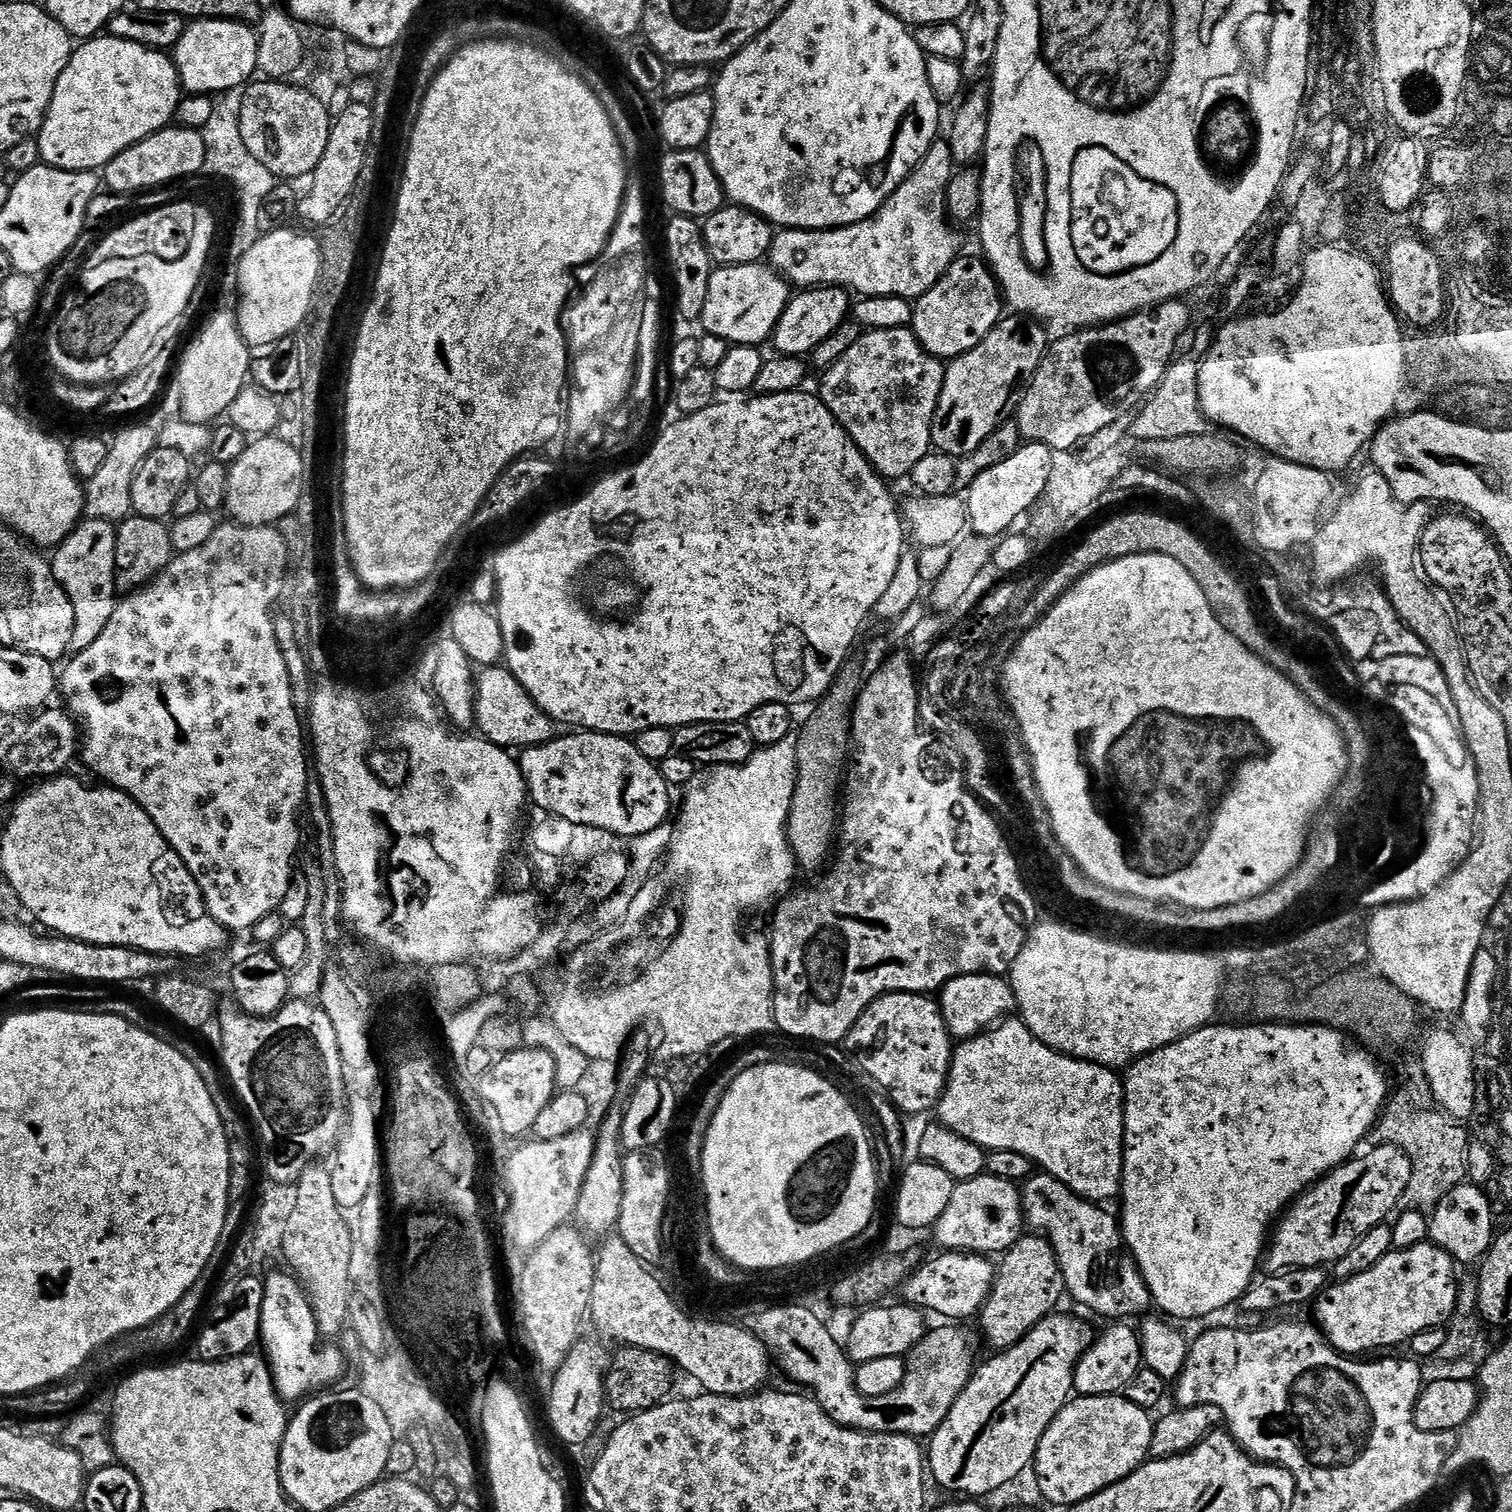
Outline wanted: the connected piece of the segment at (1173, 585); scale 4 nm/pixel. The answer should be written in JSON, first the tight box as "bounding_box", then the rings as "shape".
{"bounding_box":[1002,552,1348,911],"shape":[[[1147,552],[1138,556],[1123,556],[1118,560],[1111,560],[1109,564],[1098,566],[1092,572],[1087,572],[1081,580],[1072,587],[1066,595],[1061,596],[1047,612],[1041,616],[1040,621],[1028,632],[1019,637],[1016,649],[1005,659],[1002,665],[1002,696],[1006,701],[1014,719],[1018,720],[1021,727],[1021,738],[1033,762],[1033,772],[1036,775],[1036,784],[1041,791],[1041,800],[1046,802],[1046,807],[1053,819],[1054,834],[1056,840],[1066,848],[1077,866],[1089,877],[1093,885],[1109,888],[1120,892],[1122,895],[1137,896],[1138,898],[1167,902],[1169,905],[1179,906],[1184,910],[1196,909],[1209,911],[1212,908],[1234,906],[1244,900],[1258,898],[1283,881],[1292,868],[1298,866],[1301,855],[1306,847],[1306,829],[1310,821],[1322,808],[1329,803],[1330,797],[1340,788],[1344,775],[1348,770],[1348,751],[1344,745],[1344,735],[1340,733],[1340,727],[1326,715],[1318,706],[1314,706],[1304,697],[1304,693],[1288,679],[1287,676],[1271,668],[1258,658],[1234,634],[1230,634],[1218,622],[1206,594],[1202,594],[1202,586],[1194,582],[1194,574],[1182,566],[1182,562],[1174,562],[1174,558],[1166,558],[1166,554],[1154,554]]]}

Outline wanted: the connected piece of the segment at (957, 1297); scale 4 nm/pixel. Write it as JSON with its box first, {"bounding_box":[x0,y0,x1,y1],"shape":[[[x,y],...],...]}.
{"bounding_box":[898,1250,997,1322],"shape":[[[944,1250],[933,1260],[925,1259],[918,1269],[899,1288],[898,1296],[903,1303],[923,1310],[925,1313],[937,1312],[940,1316],[945,1316],[948,1322],[968,1322],[971,1318],[979,1317],[986,1298],[996,1281],[997,1265],[991,1264],[987,1255],[978,1252],[958,1252],[955,1250]]]}

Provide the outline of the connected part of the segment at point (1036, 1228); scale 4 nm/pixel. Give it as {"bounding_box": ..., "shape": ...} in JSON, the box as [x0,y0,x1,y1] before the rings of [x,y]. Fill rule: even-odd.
{"bounding_box":[1021,1172,1152,1322],"shape":[[[1045,1172],[1034,1174],[1026,1180],[1021,1189],[1025,1223],[1035,1232],[1044,1235],[1051,1243],[1058,1258],[1059,1268],[1062,1270],[1065,1293],[1082,1307],[1094,1312],[1098,1316],[1108,1318],[1110,1322],[1122,1322],[1133,1319],[1132,1316],[1143,1317],[1152,1308],[1152,1296],[1146,1286],[1141,1272],[1137,1270],[1135,1261],[1128,1260],[1125,1266],[1118,1266],[1114,1270],[1114,1277],[1110,1270],[1118,1250],[1123,1249],[1123,1232],[1119,1219],[1115,1213],[1110,1214],[1101,1205],[1072,1192],[1064,1183]]]}

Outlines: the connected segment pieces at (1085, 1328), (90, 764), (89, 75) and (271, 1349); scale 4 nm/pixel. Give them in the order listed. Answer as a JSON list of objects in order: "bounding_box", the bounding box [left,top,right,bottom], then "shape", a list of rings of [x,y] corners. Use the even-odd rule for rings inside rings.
[{"bounding_box":[926,1312,1096,1498],"shape":[[[1055,1312],[1047,1316],[1042,1320],[1026,1336],[1022,1338],[1021,1342],[1016,1343],[1013,1347],[1005,1348],[997,1351],[990,1360],[984,1361],[973,1371],[972,1378],[967,1384],[966,1389],[959,1395],[958,1401],[954,1402],[954,1406],[951,1407],[950,1414],[943,1420],[942,1426],[932,1435],[926,1448],[926,1466],[929,1475],[936,1480],[937,1484],[950,1492],[956,1492],[958,1494],[966,1494],[968,1498],[983,1498],[992,1490],[996,1490],[1005,1482],[1009,1482],[1011,1478],[1014,1478],[1029,1464],[1035,1461],[1037,1448],[1040,1445],[1042,1434],[1050,1426],[1050,1422],[1057,1417],[1057,1414],[1069,1403],[1070,1395],[1073,1393],[1073,1374],[1075,1372],[1077,1363],[1081,1357],[1084,1356],[1086,1350],[1092,1345],[1096,1337],[1096,1330],[1086,1322],[1068,1314],[1062,1314],[1063,1312]]]},{"bounding_box":[58,523,310,934],"shape":[[[221,523],[216,528],[206,546],[173,555],[162,578],[156,578],[139,591],[125,595],[104,624],[102,634],[98,634],[98,638],[94,638],[86,650],[75,653],[63,665],[65,668],[64,672],[62,668],[58,680],[58,692],[61,697],[64,695],[68,703],[64,703],[67,711],[82,729],[82,760],[84,758],[85,766],[97,772],[105,785],[120,788],[126,795],[133,796],[138,806],[150,814],[154,826],[158,826],[168,845],[190,870],[194,882],[198,882],[207,915],[227,928],[229,933],[236,934],[247,933],[265,916],[277,911],[287,888],[294,881],[292,867],[300,852],[300,808],[302,812],[307,798],[310,760],[304,757],[306,728],[300,725],[300,716],[296,713],[296,700],[292,697],[292,672],[280,649],[276,624],[272,621],[272,607],[277,607],[290,571],[288,547],[279,527],[245,528],[243,524],[227,523]]]},{"bounding_box":[38,34,182,172],"shape":[[[111,34],[88,38],[81,44],[84,45],[81,48],[79,45],[73,51],[66,70],[62,70],[58,86],[54,86],[48,111],[44,113],[44,125],[38,133],[40,158],[50,168],[96,172],[103,170],[115,156],[122,154],[130,146],[169,127],[173,123],[176,107],[181,102],[182,89],[173,57],[163,51]]]},{"bounding_box":[259,1272,346,1402],"shape":[[[284,1272],[263,1277],[259,1343],[262,1348],[264,1344],[262,1355],[272,1371],[276,1393],[285,1402],[300,1402],[321,1390],[331,1389],[335,1385],[332,1383],[344,1372],[346,1357],[335,1343],[322,1339],[304,1285],[295,1275]]]}]

